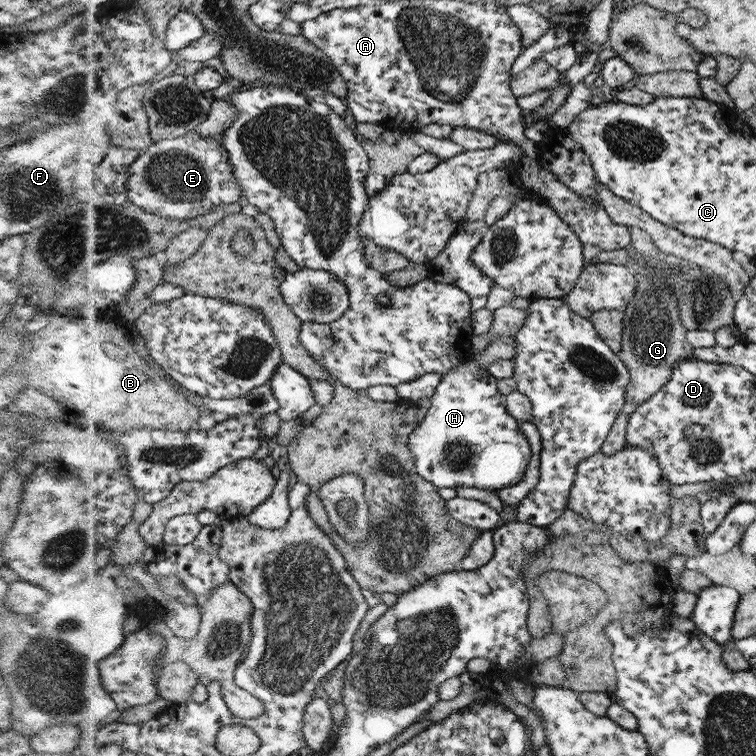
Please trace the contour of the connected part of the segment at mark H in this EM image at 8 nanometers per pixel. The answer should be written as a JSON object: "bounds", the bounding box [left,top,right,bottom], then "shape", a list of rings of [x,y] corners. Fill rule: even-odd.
{"bounds":[408,358,532,491],"shape":[[[476,358],[468,359],[466,362],[461,362],[460,365],[450,369],[446,374],[442,375],[441,382],[436,387],[434,394],[431,396],[431,405],[427,410],[426,416],[422,422],[413,430],[412,436],[409,437],[408,445],[412,449],[413,457],[416,459],[417,473],[428,482],[433,483],[437,488],[455,488],[462,486],[473,486],[482,490],[496,491],[504,487],[511,487],[522,480],[525,476],[529,462],[532,460],[532,447],[525,433],[521,430],[520,422],[513,417],[508,411],[507,396],[500,393],[497,388],[497,380],[494,376],[484,368],[476,360]]]}

